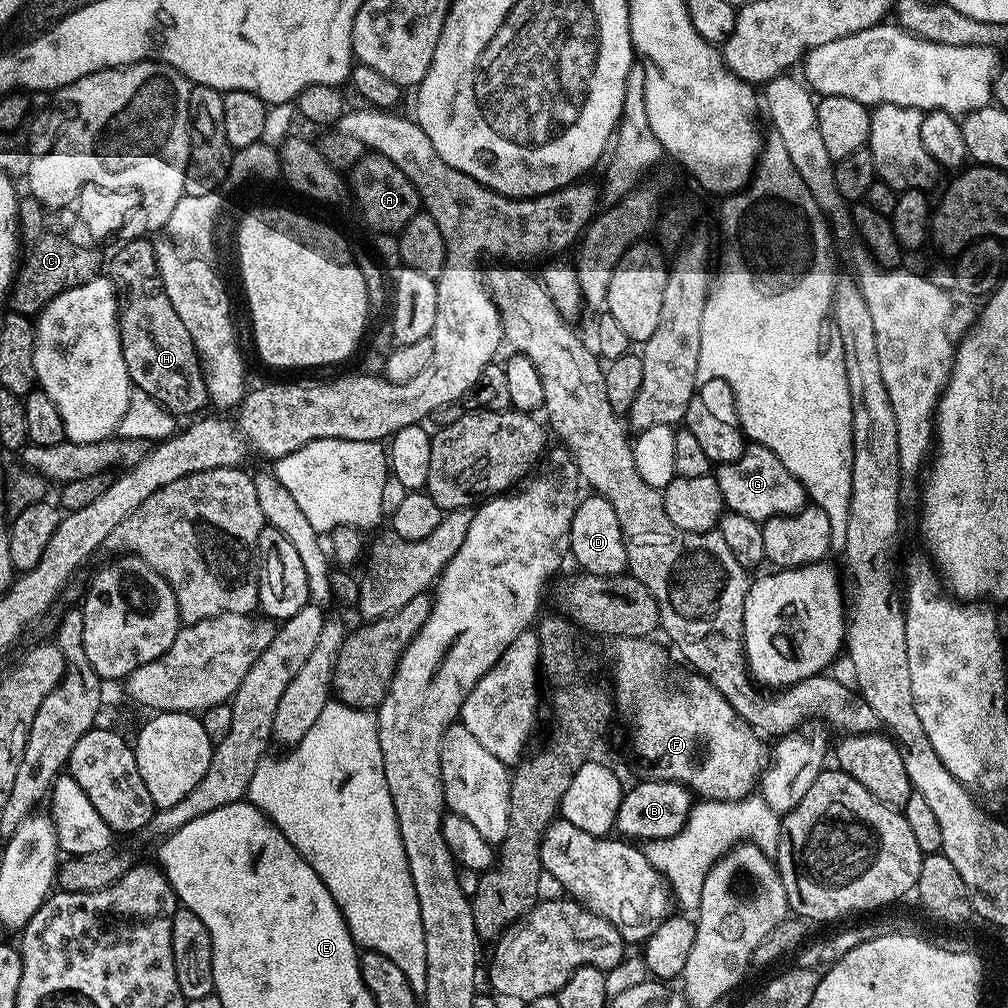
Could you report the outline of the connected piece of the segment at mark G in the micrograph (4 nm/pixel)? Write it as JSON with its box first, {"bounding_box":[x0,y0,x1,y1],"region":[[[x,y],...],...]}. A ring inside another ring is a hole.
{"bounding_box":[714,447,806,522],"region":[[[745,447],[737,460],[719,465],[714,475],[722,490],[725,509],[746,514],[751,520],[763,522],[775,516],[789,516],[806,507],[806,493],[798,478],[794,478],[768,448]]]}

